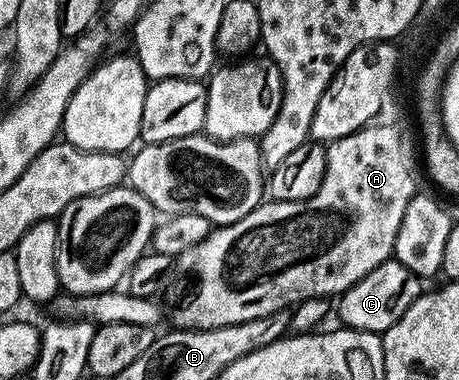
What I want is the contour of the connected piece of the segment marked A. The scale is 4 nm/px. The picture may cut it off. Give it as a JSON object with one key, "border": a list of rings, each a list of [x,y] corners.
{"border":[[[397,126],[390,128],[362,127],[359,131],[350,136],[340,137],[339,140],[331,142],[326,150],[326,171],[323,173],[323,180],[320,181],[319,191],[314,196],[306,200],[284,200],[282,202],[263,201],[259,203],[252,213],[240,217],[240,221],[215,226],[200,241],[200,245],[192,245],[192,249],[184,249],[173,260],[172,276],[174,280],[170,283],[170,311],[168,307],[168,319],[171,319],[173,326],[178,329],[212,330],[222,326],[236,326],[241,322],[254,321],[265,315],[274,313],[278,309],[284,309],[291,305],[297,305],[304,299],[316,299],[319,297],[338,297],[360,277],[372,273],[376,265],[380,265],[385,259],[391,258],[396,245],[396,235],[400,233],[400,221],[404,221],[404,209],[414,200],[416,188],[414,188],[414,175],[410,172],[410,159],[406,156],[406,147],[402,144],[402,139],[398,136]]]}

